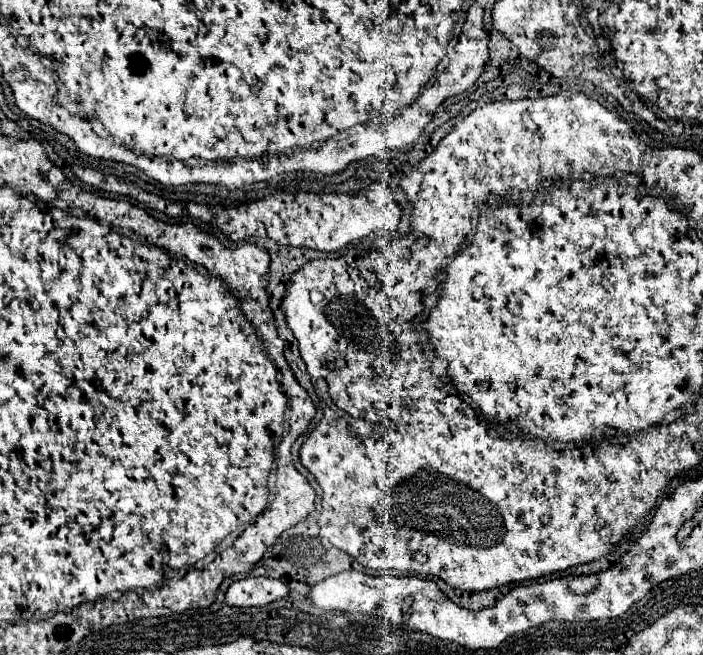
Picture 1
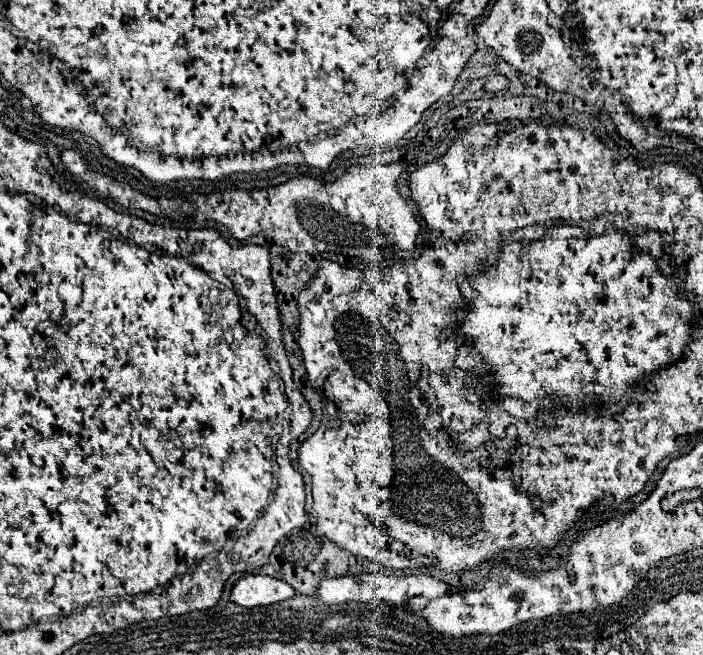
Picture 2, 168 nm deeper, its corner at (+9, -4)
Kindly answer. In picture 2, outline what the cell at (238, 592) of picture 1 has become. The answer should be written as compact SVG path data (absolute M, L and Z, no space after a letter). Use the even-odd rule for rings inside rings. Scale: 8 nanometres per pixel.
M242 576L234 582L230 600L238 606L268 606L294 596L294 588L270 576Z

